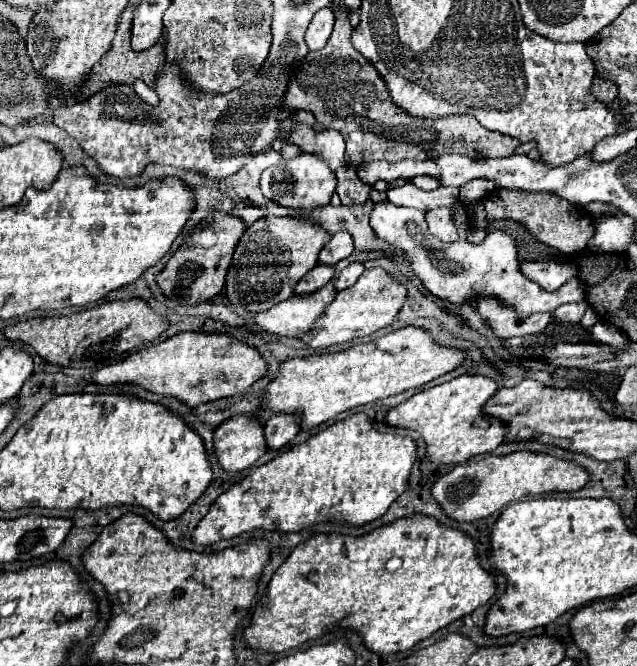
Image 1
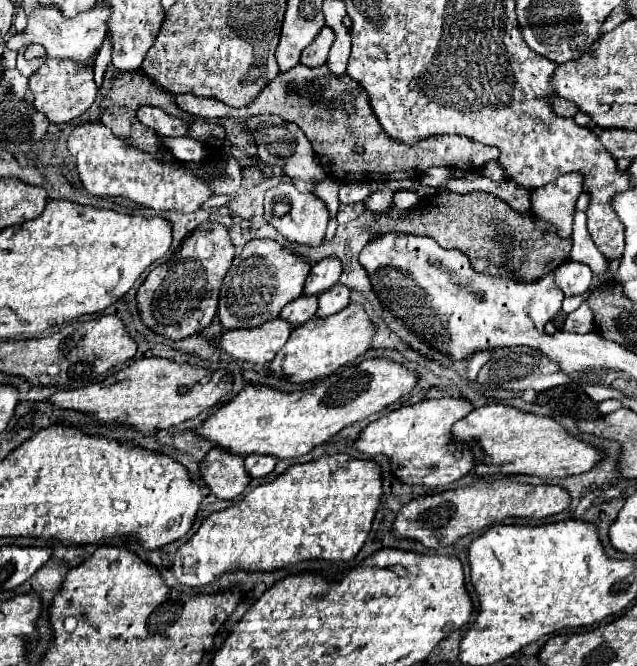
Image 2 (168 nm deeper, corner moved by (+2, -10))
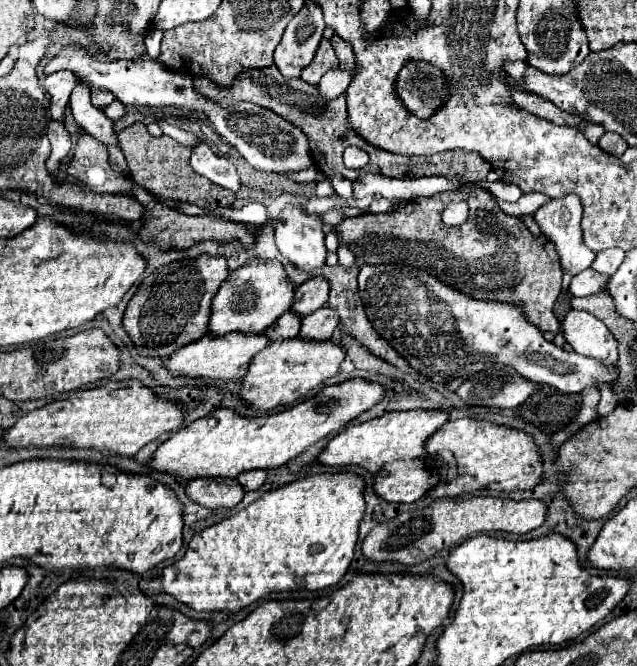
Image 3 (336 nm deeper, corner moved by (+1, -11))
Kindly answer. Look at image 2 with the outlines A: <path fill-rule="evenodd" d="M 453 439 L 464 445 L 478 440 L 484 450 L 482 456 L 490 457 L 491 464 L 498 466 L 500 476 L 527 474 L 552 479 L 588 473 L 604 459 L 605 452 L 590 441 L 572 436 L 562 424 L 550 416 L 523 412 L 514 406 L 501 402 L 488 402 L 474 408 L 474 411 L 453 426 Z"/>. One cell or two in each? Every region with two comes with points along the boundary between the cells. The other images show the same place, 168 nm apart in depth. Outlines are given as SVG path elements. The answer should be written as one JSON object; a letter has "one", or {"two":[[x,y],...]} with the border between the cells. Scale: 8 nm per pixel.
{"A":"one"}

